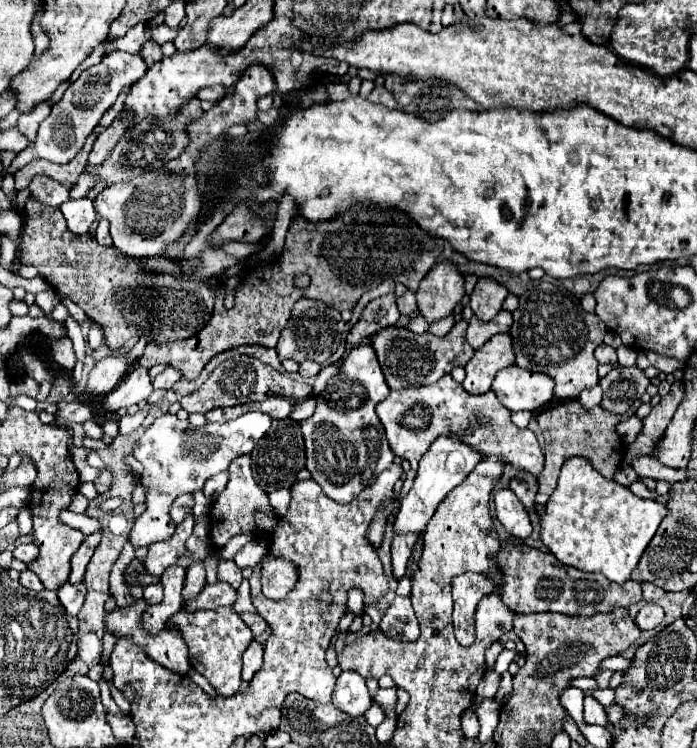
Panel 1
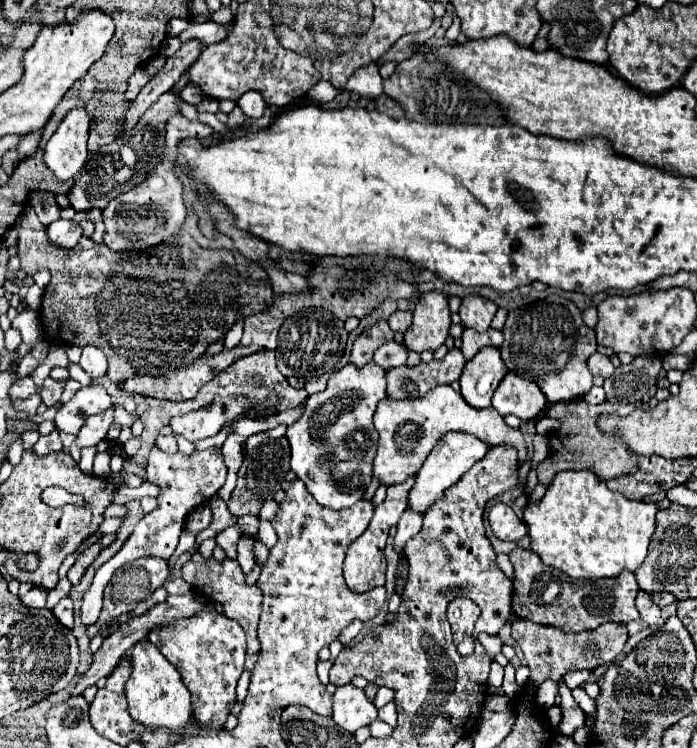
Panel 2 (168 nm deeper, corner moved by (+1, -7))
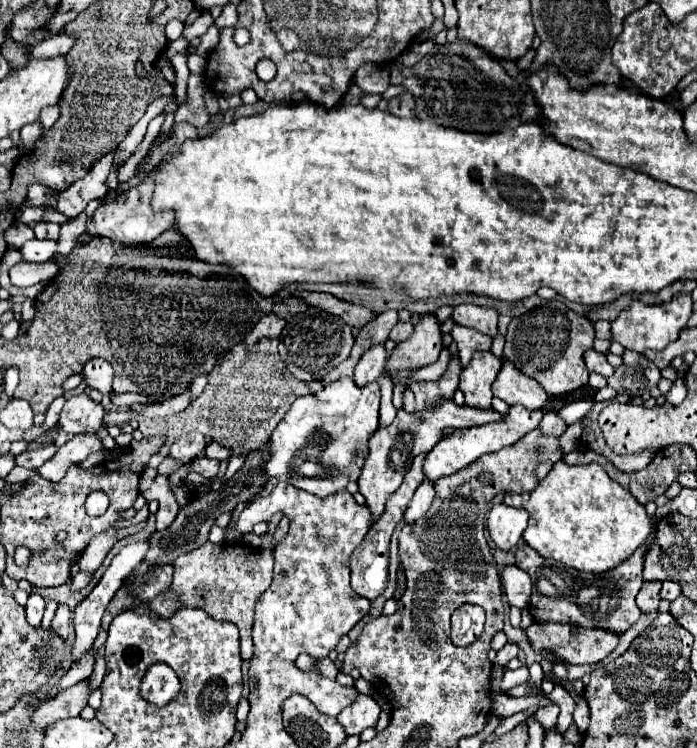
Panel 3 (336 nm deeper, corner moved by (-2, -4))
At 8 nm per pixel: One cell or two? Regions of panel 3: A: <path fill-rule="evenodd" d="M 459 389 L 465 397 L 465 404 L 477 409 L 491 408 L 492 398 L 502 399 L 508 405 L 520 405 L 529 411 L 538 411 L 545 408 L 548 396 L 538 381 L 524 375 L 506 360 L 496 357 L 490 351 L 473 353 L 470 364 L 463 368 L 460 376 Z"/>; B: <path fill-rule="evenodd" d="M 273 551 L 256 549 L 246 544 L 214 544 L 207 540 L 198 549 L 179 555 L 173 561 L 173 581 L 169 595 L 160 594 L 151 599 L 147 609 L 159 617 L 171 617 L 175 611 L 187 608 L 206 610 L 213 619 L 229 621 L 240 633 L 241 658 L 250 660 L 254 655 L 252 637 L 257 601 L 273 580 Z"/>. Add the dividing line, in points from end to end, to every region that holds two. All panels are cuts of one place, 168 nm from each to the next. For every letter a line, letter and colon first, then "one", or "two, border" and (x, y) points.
A: two, border (503, 360), (491, 384), (493, 396)
B: one

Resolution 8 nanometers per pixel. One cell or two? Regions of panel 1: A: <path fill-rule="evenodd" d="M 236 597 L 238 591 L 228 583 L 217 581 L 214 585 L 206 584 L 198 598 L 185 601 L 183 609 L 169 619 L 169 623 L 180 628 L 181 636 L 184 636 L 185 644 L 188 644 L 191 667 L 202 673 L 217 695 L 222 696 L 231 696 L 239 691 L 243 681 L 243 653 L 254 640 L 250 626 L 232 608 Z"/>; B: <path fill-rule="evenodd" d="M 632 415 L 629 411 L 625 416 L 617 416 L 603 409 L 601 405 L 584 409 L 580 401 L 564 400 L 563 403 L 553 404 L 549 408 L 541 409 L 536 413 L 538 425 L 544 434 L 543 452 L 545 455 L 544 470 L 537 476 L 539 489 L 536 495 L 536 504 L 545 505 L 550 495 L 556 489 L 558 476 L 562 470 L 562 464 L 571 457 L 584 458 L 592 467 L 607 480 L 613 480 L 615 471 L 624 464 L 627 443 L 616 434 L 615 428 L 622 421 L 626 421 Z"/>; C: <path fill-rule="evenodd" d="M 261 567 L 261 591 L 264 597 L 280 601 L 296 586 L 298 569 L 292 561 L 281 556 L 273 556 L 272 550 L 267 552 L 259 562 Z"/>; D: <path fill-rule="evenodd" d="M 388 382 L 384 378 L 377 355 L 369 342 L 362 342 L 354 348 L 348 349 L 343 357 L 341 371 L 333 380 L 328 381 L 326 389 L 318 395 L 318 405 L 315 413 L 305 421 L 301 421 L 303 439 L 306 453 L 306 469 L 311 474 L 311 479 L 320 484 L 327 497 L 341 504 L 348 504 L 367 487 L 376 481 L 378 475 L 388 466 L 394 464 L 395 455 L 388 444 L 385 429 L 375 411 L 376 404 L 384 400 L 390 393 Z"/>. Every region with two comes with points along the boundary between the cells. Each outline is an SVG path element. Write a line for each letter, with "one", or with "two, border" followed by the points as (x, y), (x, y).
A: two, border (231, 606), (219, 606), (211, 609), (199, 608), (195, 611), (183, 609)
B: one
C: one
D: one

